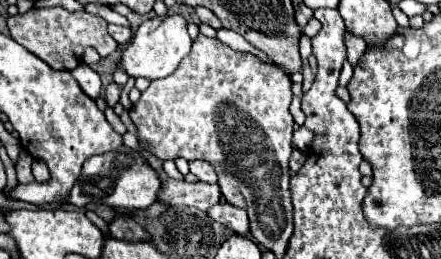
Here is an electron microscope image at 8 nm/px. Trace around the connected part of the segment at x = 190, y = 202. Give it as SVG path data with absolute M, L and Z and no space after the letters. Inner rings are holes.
M167 180L163 182L159 202L171 204L171 206L195 206L203 212L207 212L211 206L215 206L221 198L219 184L205 184L205 182L177 182L177 180Z

